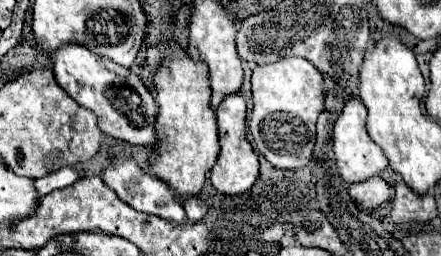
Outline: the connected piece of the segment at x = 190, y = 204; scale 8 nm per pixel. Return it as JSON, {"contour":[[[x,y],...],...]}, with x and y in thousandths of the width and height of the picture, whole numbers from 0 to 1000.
{"contour":[[[431,770],[417,785],[417,816],[422,816],[422,848],[435,871],[449,871],[463,840],[467,840],[467,801],[463,785],[454,785],[449,770]]]}

